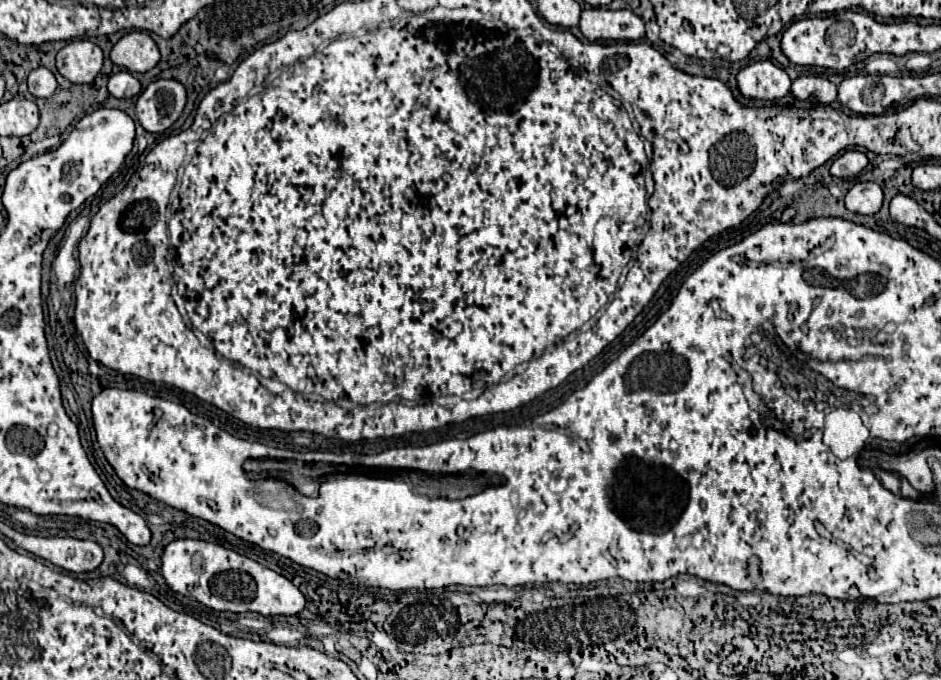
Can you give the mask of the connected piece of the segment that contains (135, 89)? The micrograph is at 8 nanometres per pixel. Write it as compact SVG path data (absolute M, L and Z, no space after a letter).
M122 70L108 80L108 92L114 98L132 98L140 92L140 82L130 72Z

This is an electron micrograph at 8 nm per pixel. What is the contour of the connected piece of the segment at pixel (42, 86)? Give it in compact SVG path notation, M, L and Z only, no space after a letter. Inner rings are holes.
M44 66L32 70L30 76L28 76L28 90L36 98L50 98L54 94L56 86L58 86L56 84L56 76L48 68L44 68Z

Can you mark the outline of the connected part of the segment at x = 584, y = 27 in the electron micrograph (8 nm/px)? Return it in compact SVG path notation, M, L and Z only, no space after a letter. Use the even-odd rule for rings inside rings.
M588 8L580 16L580 30L588 40L628 40L636 42L644 36L644 22L632 10Z

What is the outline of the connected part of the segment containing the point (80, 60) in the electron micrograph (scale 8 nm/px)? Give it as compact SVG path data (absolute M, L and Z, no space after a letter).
M72 40L56 56L58 72L74 84L92 82L100 72L102 62L104 54L100 46L90 40Z

